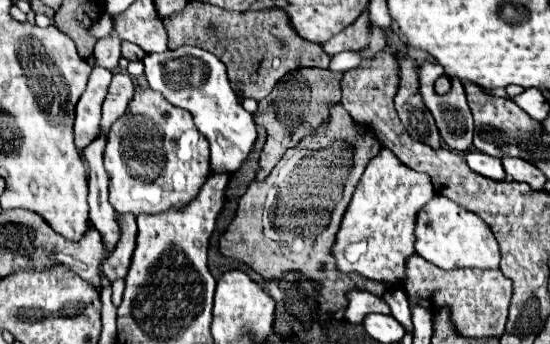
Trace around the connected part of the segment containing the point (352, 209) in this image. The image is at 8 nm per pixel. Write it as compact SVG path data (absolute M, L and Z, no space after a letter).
M381 150L371 160L371 166L367 166L367 170L363 172L335 234L331 254L335 256L337 270L343 274L355 272L389 286L403 286L407 278L405 262L411 254L415 254L415 214L433 196L435 190L427 174L419 174L403 166L399 158L395 158L395 154Z

